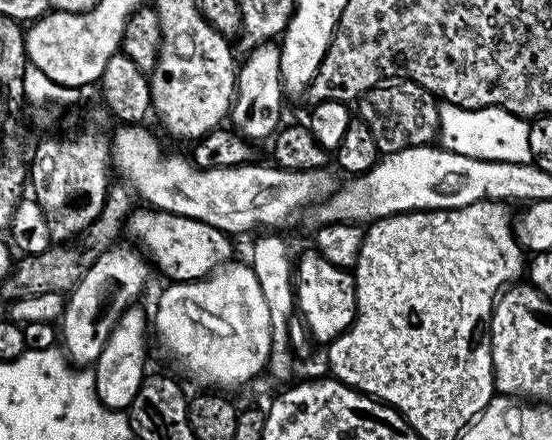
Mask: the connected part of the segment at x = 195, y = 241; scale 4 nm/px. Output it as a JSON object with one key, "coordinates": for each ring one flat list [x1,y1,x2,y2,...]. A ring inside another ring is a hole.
{"coordinates":[[132,210,125,224,126,234,131,234,140,243,138,246,145,252,146,258,154,266,156,263,160,273,168,275,168,280,193,283,196,279,206,279,212,271,224,266,232,258,232,236,228,232,205,225,205,221,197,221,193,217,175,215,172,211,143,210,147,211]]}

